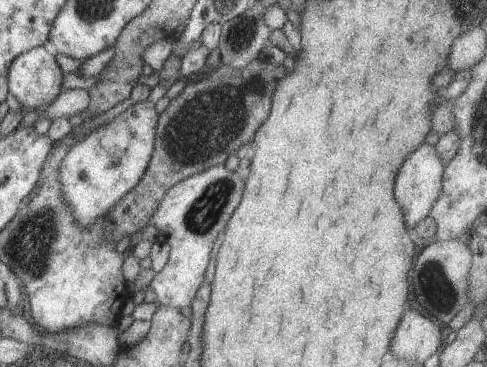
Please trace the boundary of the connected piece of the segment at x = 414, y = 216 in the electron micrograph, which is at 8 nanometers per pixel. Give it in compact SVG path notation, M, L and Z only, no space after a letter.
M425 143L423 147L419 147L415 153L411 153L403 167L399 169L399 175L395 179L395 199L401 205L403 217L408 230L412 230L420 221L429 217L431 208L442 192L443 187L443 172L446 163L438 154L436 147Z

